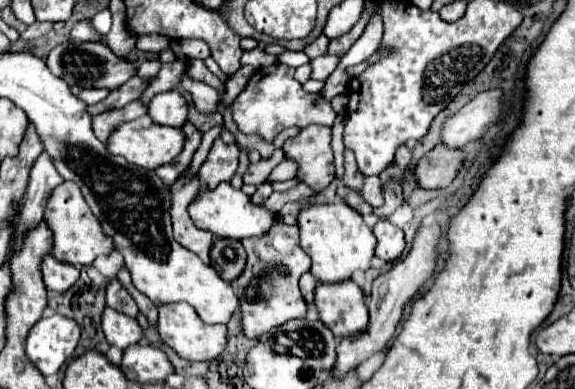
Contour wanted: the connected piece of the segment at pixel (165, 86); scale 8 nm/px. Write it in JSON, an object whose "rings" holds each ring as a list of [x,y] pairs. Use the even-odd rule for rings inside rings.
{"rings":[[[172,62],[172,64],[162,64],[160,72],[156,74],[156,78],[152,80],[152,84],[146,88],[148,92],[142,92],[140,102],[144,106],[148,106],[148,102],[160,94],[160,92],[168,92],[168,90],[178,90],[180,88],[180,76],[184,72],[184,64],[182,62]]]}

